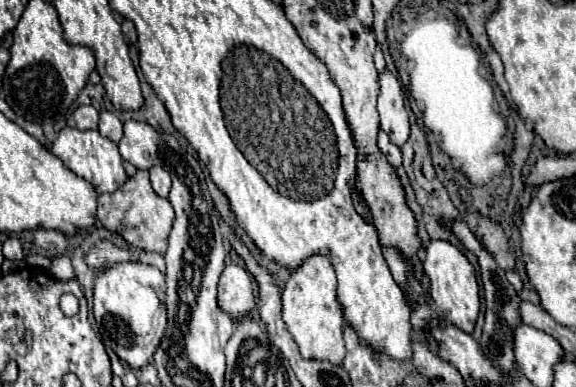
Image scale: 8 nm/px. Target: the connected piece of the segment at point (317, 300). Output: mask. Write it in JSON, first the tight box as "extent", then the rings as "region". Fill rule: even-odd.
{"extent":[282,256,344,364],"region":[[[310,256],[298,270],[290,274],[282,292],[282,320],[286,324],[286,330],[298,344],[300,356],[304,360],[324,360],[330,364],[342,364],[344,316],[336,300],[336,274],[328,256]]]}

